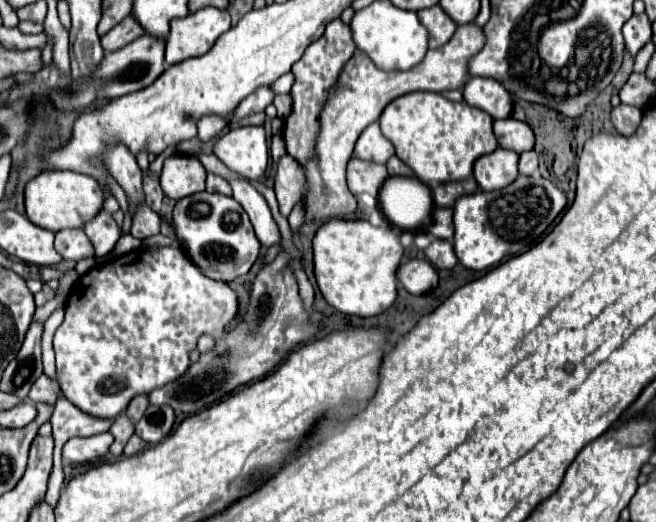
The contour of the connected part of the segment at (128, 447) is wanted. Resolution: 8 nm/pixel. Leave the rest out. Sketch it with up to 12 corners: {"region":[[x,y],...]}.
{"region":[[133,434],[125,444],[123,454],[133,456],[141,452],[147,444]]}

